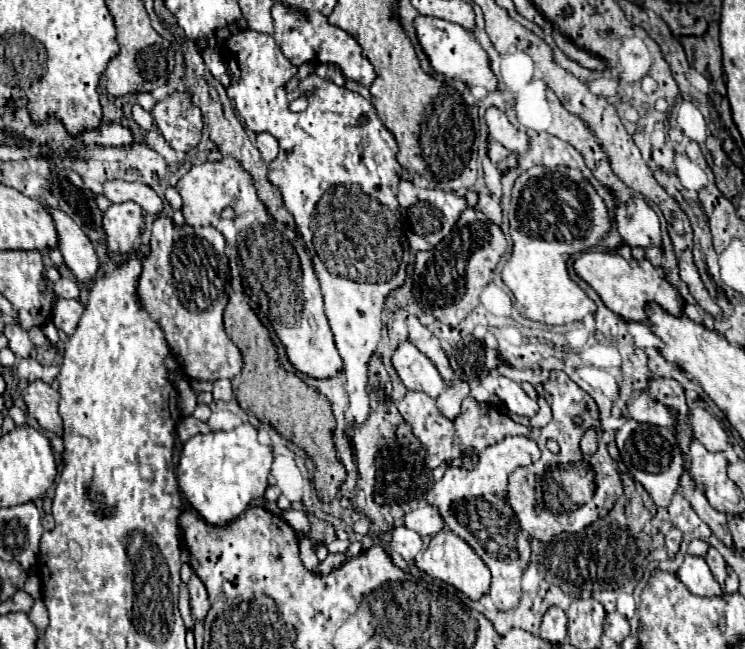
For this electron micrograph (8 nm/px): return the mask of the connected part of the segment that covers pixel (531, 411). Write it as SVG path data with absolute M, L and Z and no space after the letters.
M500 378L496 394L502 400L502 404L510 412L514 412L514 414L532 418L538 412L538 402L532 400L532 398L528 398L526 392L520 388L520 384L514 382L514 380L510 380L510 378Z

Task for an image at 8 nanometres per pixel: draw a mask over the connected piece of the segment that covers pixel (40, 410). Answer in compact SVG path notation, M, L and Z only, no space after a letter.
M34 380L24 388L22 398L30 410L30 416L34 416L44 430L62 434L62 418L58 414L60 394L50 384Z

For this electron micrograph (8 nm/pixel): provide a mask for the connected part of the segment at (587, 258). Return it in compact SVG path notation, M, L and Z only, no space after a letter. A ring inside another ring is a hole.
M584 252L576 258L574 272L596 290L606 308L610 308L624 320L648 324L648 318L644 314L644 306L648 302L660 304L666 312L674 316L682 316L682 298L664 278L660 278L656 268L648 260L624 260L616 252Z

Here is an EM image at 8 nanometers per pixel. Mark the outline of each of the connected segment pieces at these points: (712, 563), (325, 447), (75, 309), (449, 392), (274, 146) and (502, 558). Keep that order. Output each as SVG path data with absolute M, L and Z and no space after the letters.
M710 546L704 560L706 560L706 564L710 566L716 582L718 582L720 586L724 586L724 580L726 580L726 572L728 572L728 570L726 570L726 562L724 562L724 558L718 554L718 550Z
M232 292L228 306L224 310L224 330L228 332L228 338L240 348L244 358L244 368L240 378L238 376L232 378L234 396L242 410L268 420L278 434L282 434L286 440L300 446L308 454L308 458L316 466L314 488L318 500L332 502L346 478L346 470L336 460L336 452L334 452L332 432L336 428L336 420L330 410L330 404L314 388L308 388L294 372L282 370L278 362L276 346L270 340L268 330L262 326L258 316L244 302L246 298L240 296L240 292Z
M58 298L56 306L54 306L54 312L52 312L54 326L70 336L70 334L74 334L82 312L84 312L84 306L78 300L62 300L62 298Z
M466 381L450 384L450 386L438 396L438 400L436 400L438 410L440 410L446 418L454 420L461 411L462 400L468 396L469 392L470 387Z
M260 132L256 136L256 148L260 150L262 160L268 162L268 164L278 156L278 140L268 132Z
M508 436L506 440L486 448L476 468L448 468L440 482L436 482L426 502L432 504L446 528L460 536L490 568L492 584L488 596L498 610L510 610L520 600L520 578L530 560L530 536L520 528L516 514L508 508L508 474L518 464L532 464L540 458L536 442L524 436Z

